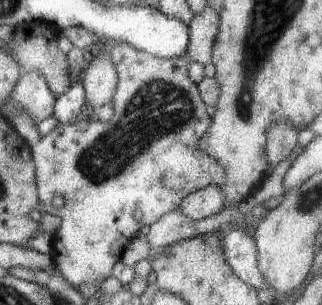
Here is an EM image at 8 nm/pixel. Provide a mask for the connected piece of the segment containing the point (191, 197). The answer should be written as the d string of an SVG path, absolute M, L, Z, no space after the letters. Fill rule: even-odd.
M206 186L188 194L178 208L192 220L202 220L224 210L224 192L221 186Z

